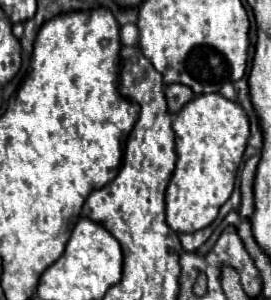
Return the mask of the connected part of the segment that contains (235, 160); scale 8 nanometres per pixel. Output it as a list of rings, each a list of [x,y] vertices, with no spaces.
[[[219,93],[209,95],[197,95],[187,103],[175,117],[173,117],[173,131],[177,135],[177,167],[173,171],[171,183],[167,187],[165,195],[165,207],[167,207],[167,223],[177,233],[195,233],[209,223],[215,221],[221,205],[231,197],[237,169],[243,161],[243,153],[249,139],[249,121],[243,111],[243,107],[237,101],[229,101]]]

